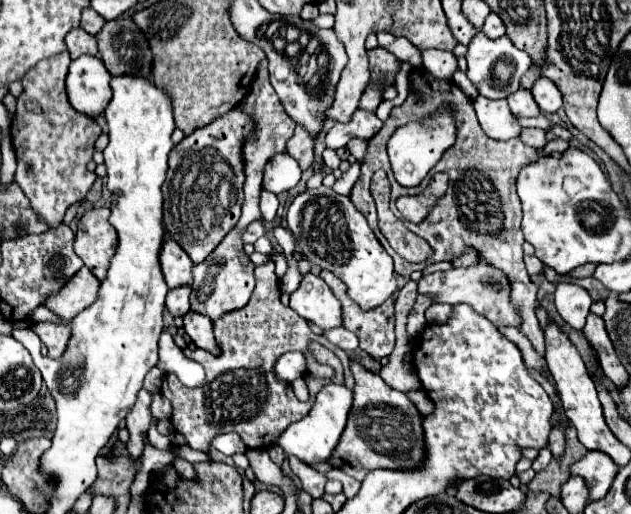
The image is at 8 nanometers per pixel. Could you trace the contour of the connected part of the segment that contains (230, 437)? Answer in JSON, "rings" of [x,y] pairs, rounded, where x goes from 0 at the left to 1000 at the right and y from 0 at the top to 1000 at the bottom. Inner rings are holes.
{"rings":[[[345,844],[336,856],[336,868],[349,879],[355,879],[358,887],[368,887],[371,879],[390,879],[390,864],[384,860],[380,848],[374,844]]]}

